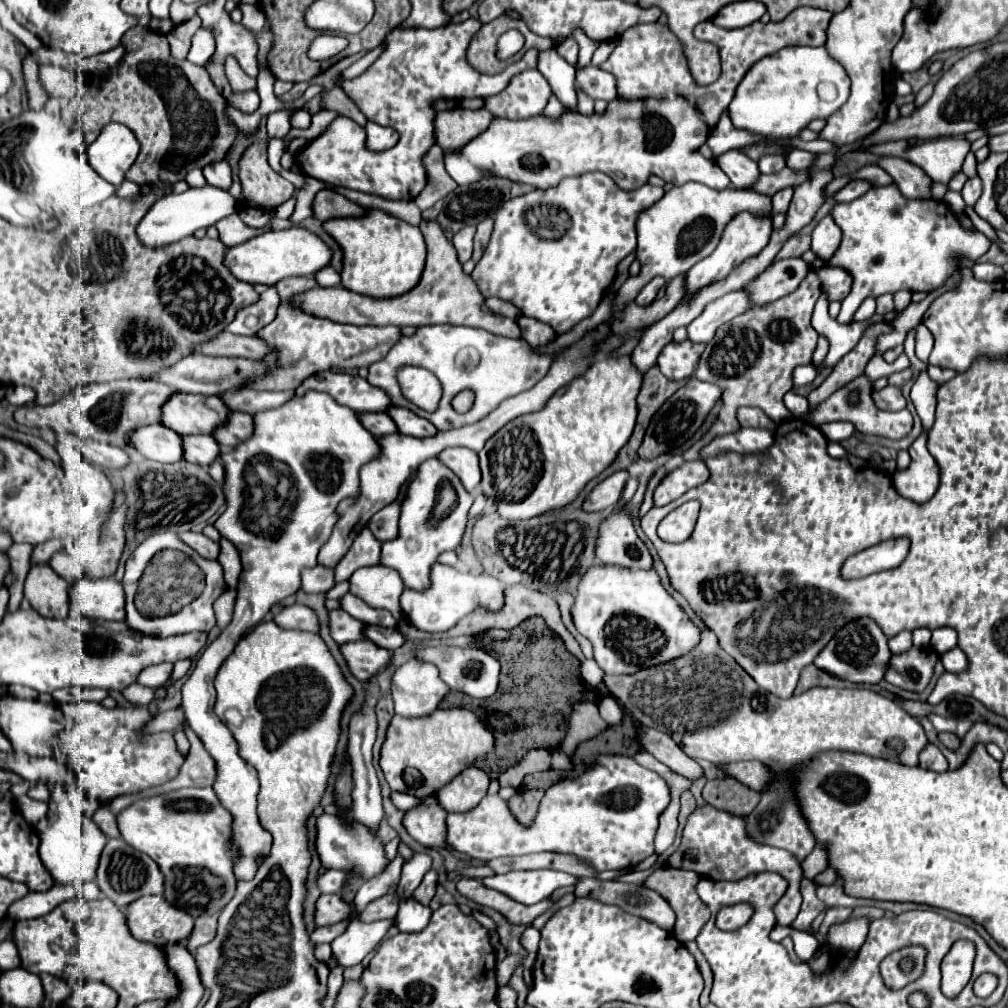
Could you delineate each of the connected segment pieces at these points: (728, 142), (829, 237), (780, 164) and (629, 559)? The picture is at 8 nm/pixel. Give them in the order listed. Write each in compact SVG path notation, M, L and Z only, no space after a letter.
M724 112L718 126L708 136L708 146L714 152L714 158L718 158L724 152L746 148L748 146L748 132L736 132L732 128L732 122L728 120L728 112Z
M832 216L822 218L812 232L812 252L824 262L824 266L828 266L840 242L842 242L842 230L834 224Z
M768 154L758 162L758 166L760 166L762 174L774 174L786 166L786 160L782 154Z
M616 512L604 520L604 528L600 528L600 540L596 544L596 562L630 570L654 570L652 556L646 544L636 536L626 512Z

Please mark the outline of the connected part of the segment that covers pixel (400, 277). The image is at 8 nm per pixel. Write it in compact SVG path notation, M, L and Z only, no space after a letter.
M368 210L364 218L340 218L324 222L324 228L344 250L342 286L370 298L396 298L410 292L422 278L426 242L420 228L382 210Z

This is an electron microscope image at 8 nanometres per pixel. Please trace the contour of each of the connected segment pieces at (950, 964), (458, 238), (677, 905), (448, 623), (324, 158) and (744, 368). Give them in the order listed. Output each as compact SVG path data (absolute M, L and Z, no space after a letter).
M958 940L942 960L942 992L954 998L968 984L976 956L975 945L970 940Z
M464 226L464 228L462 228L460 232L456 232L454 238L452 238L452 244L454 244L456 252L458 252L458 260L460 260L462 264L464 264L466 260L470 260L470 256L472 256L472 238L474 238L475 232L476 226Z
M660 866L648 880L646 886L668 900L676 912L674 936L680 942L696 940L704 924L708 922L708 906L698 898L696 884L700 876L688 870L676 870L672 866Z
M462 560L458 562L461 570L436 564L432 568L432 588L424 592L412 592L404 590L400 596L400 608L406 614L406 618L422 632L448 632L454 628L466 614L474 612L476 608L484 608L486 612L498 612L504 606L504 584L492 576L486 576L484 569L478 560L474 560L472 566L464 566Z
M468 18L466 22L450 22L434 30L402 28L400 24L388 30L382 42L384 50L378 60L352 80L342 78L342 74L336 76L334 86L344 90L344 94L354 100L368 120L382 126L392 126L400 134L398 144L382 152L368 150L364 128L350 118L338 116L318 138L310 140L300 152L296 152L294 162L300 166L300 170L326 184L338 184L390 200L414 200L428 182L424 156L436 144L434 102L442 98L488 98L502 92L516 74L536 68L538 50L528 50L520 62L510 64L502 74L486 76L474 70L466 60L466 52L470 40L480 28L480 20Z
M810 270L804 282L800 282L800 286L788 296L764 306L750 306L744 314L718 328L714 340L706 344L706 350L700 356L696 378L718 384L724 390L722 410L714 426L682 454L684 460L700 460L700 450L716 436L736 432L740 428L736 412L742 406L764 410L772 420L776 420L776 424L784 422L784 370L810 364L812 360L816 336L810 318L818 296L820 280L816 270Z

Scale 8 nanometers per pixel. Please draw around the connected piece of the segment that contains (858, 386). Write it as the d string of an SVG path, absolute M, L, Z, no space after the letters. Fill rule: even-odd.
M858 376L856 380L852 380L850 384L846 384L844 388L836 390L828 400L824 400L822 404L818 404L812 412L804 414L804 420L812 422L814 426L820 426L824 422L846 421L852 422L856 426L856 430L866 432L866 434L878 434L878 436L888 436L892 440L900 440L904 438L914 424L914 418L910 414L910 410L898 410L898 412L886 412L886 410L878 410L872 402L872 384L866 376ZM858 392L858 402L850 400L850 394Z

